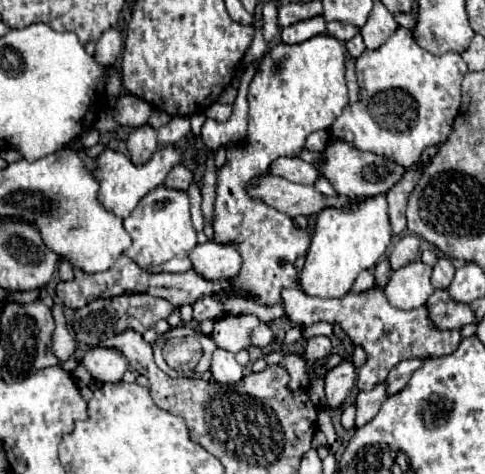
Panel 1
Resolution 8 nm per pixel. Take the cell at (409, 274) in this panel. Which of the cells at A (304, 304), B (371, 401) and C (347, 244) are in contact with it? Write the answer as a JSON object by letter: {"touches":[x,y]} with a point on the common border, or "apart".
{"A":{"touches":[395,306]},"B":"apart","C":"apart"}

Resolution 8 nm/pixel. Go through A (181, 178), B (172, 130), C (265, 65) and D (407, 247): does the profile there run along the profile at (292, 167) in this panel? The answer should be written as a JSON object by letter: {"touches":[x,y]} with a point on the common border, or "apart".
{"A":"apart","B":"apart","C":{"touches":[280,157]},"D":"apart"}

